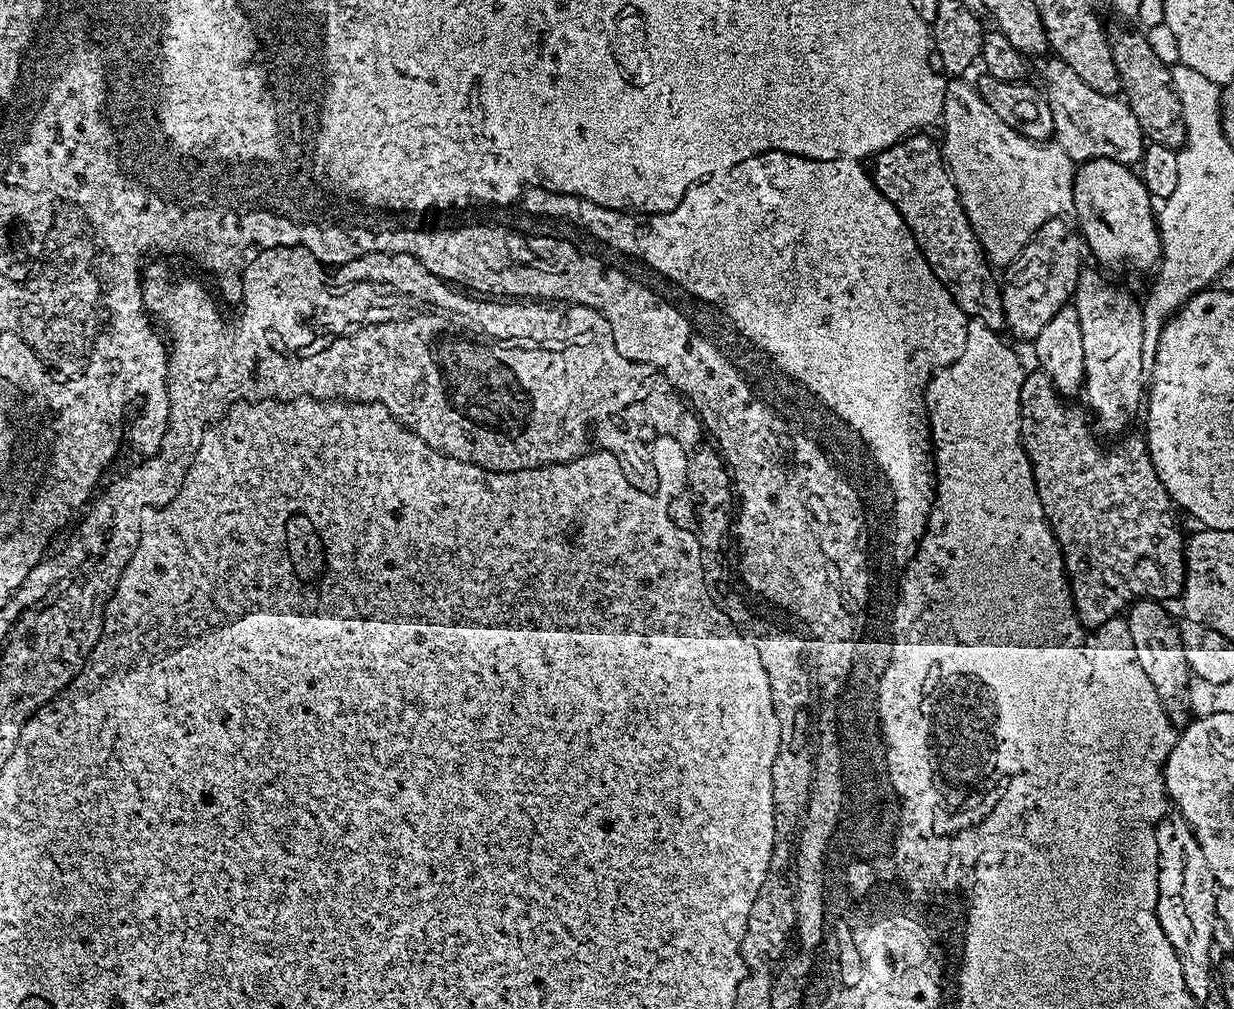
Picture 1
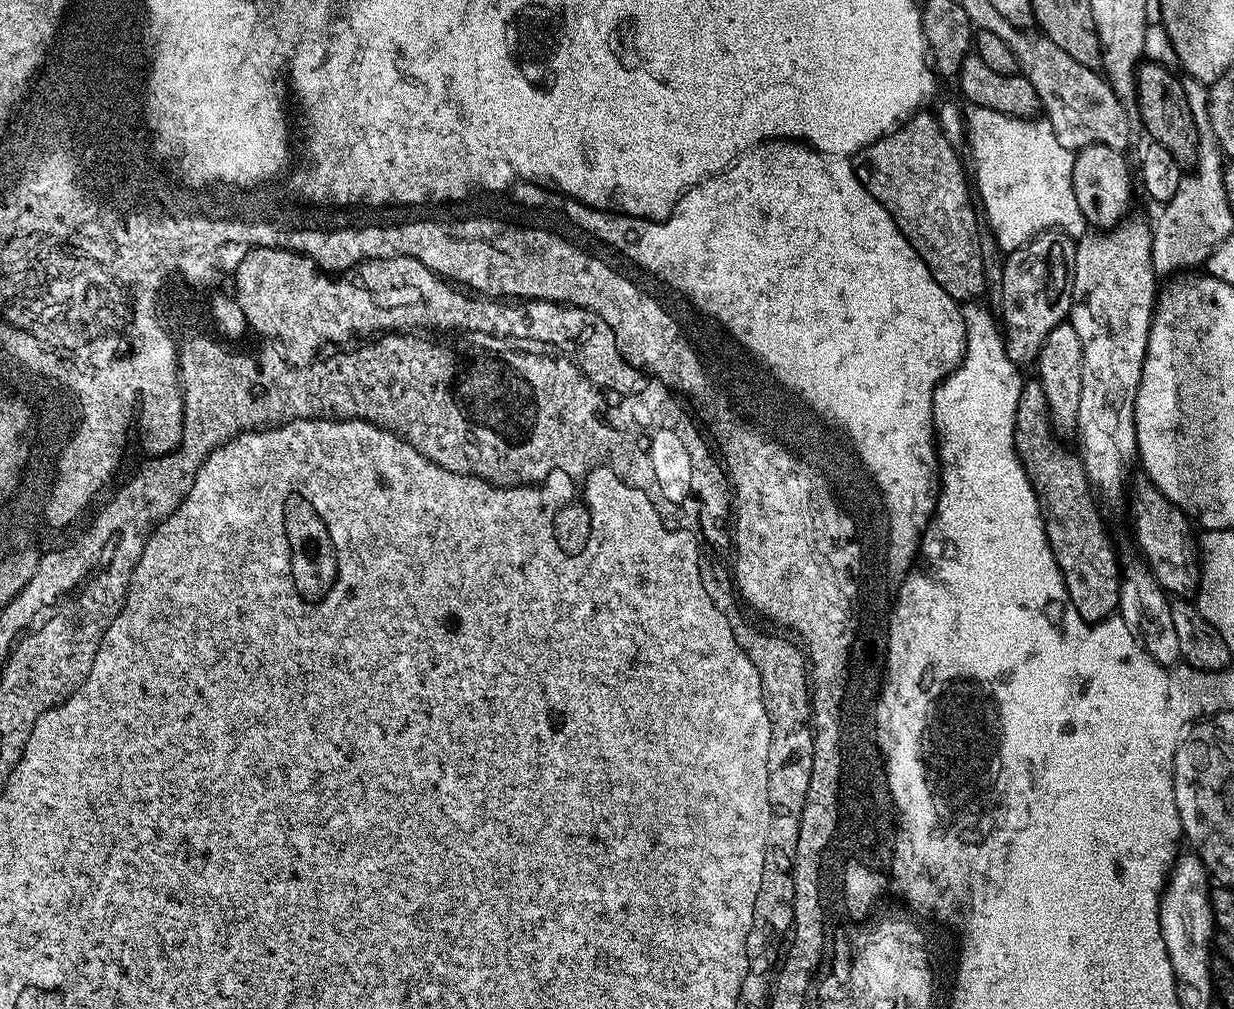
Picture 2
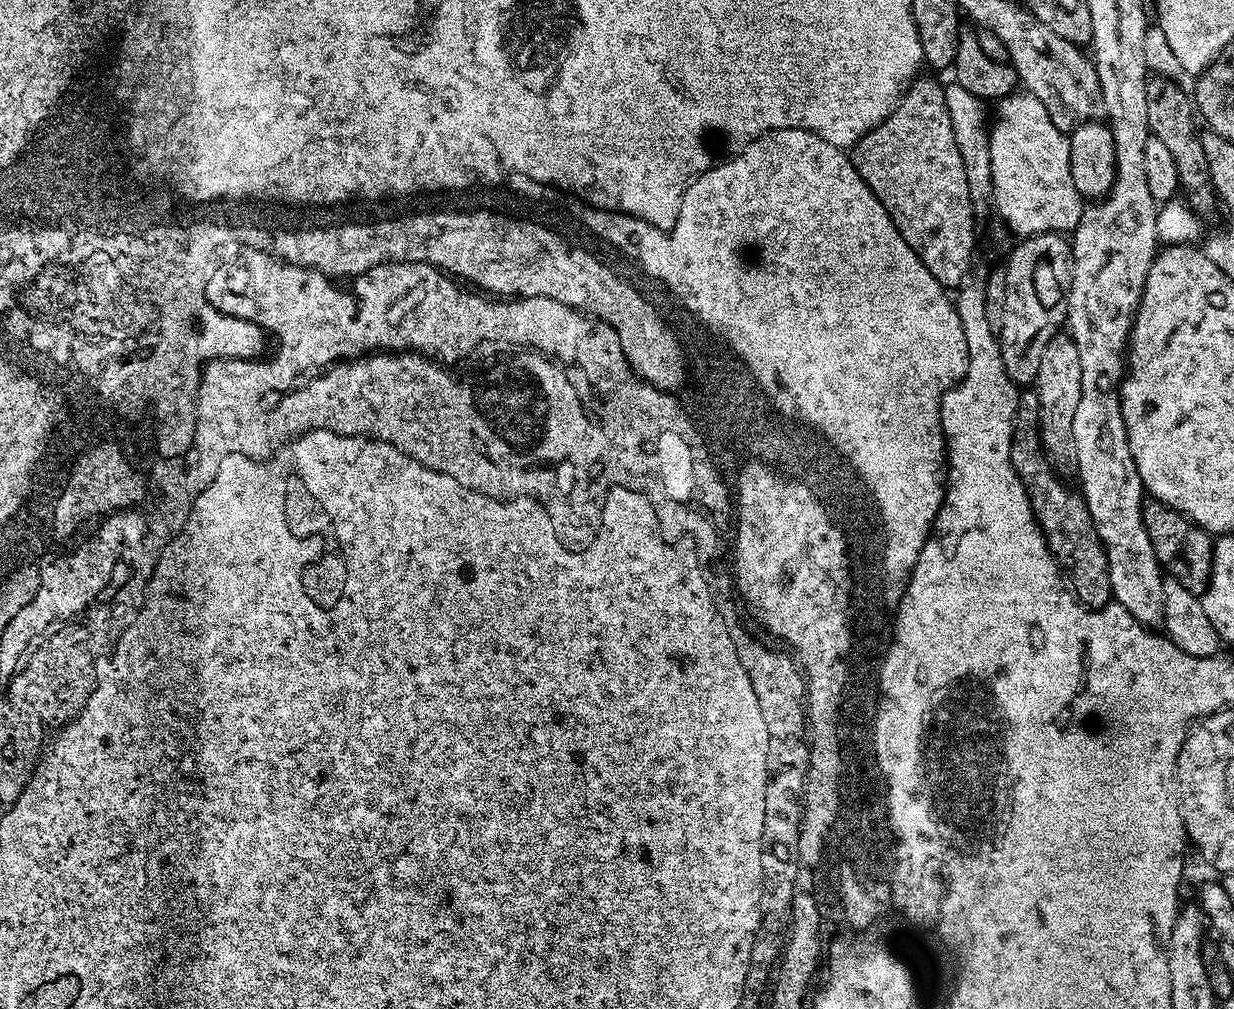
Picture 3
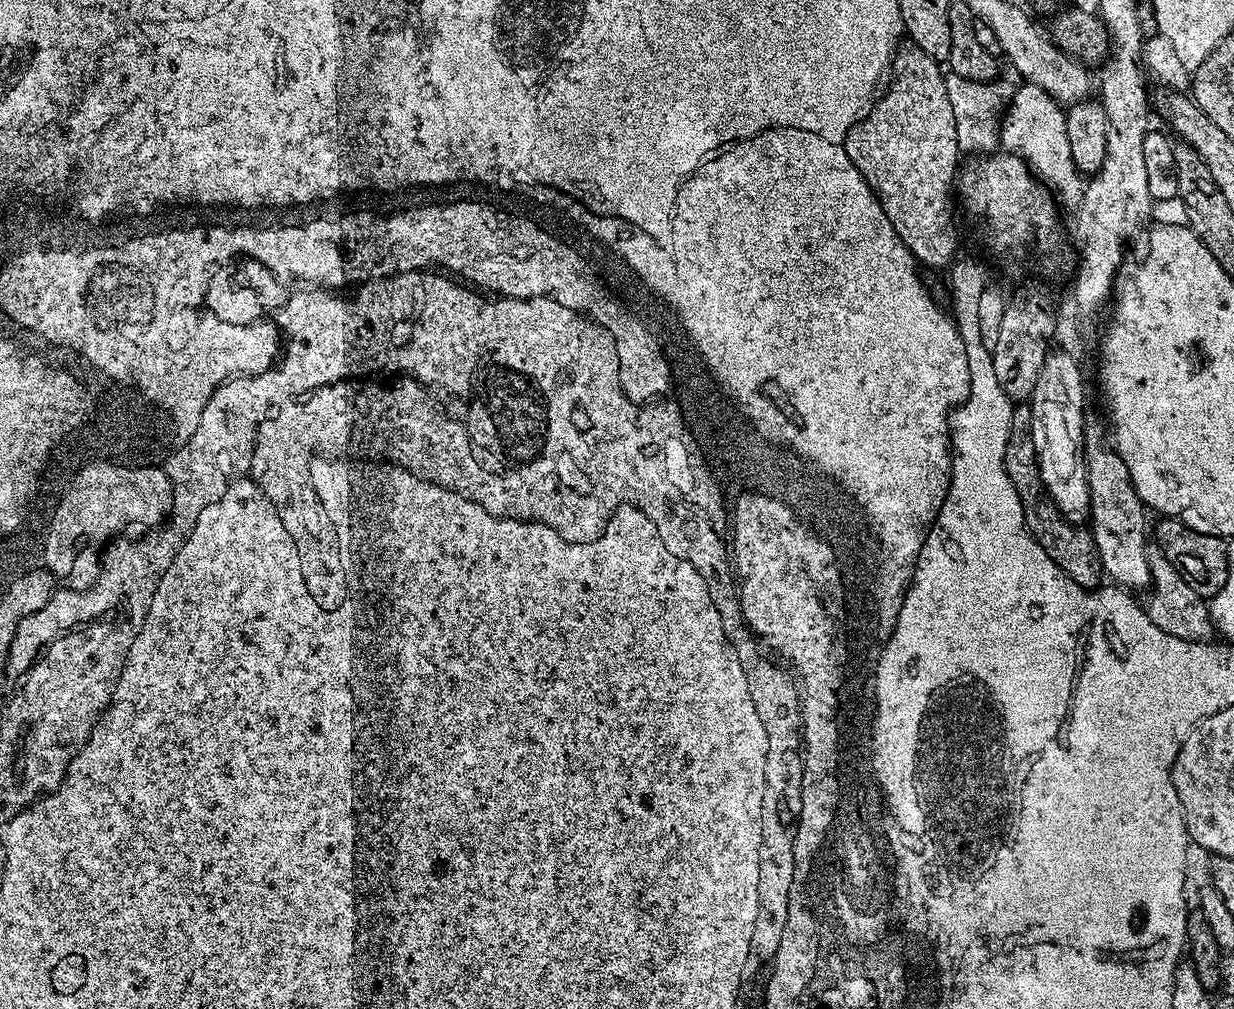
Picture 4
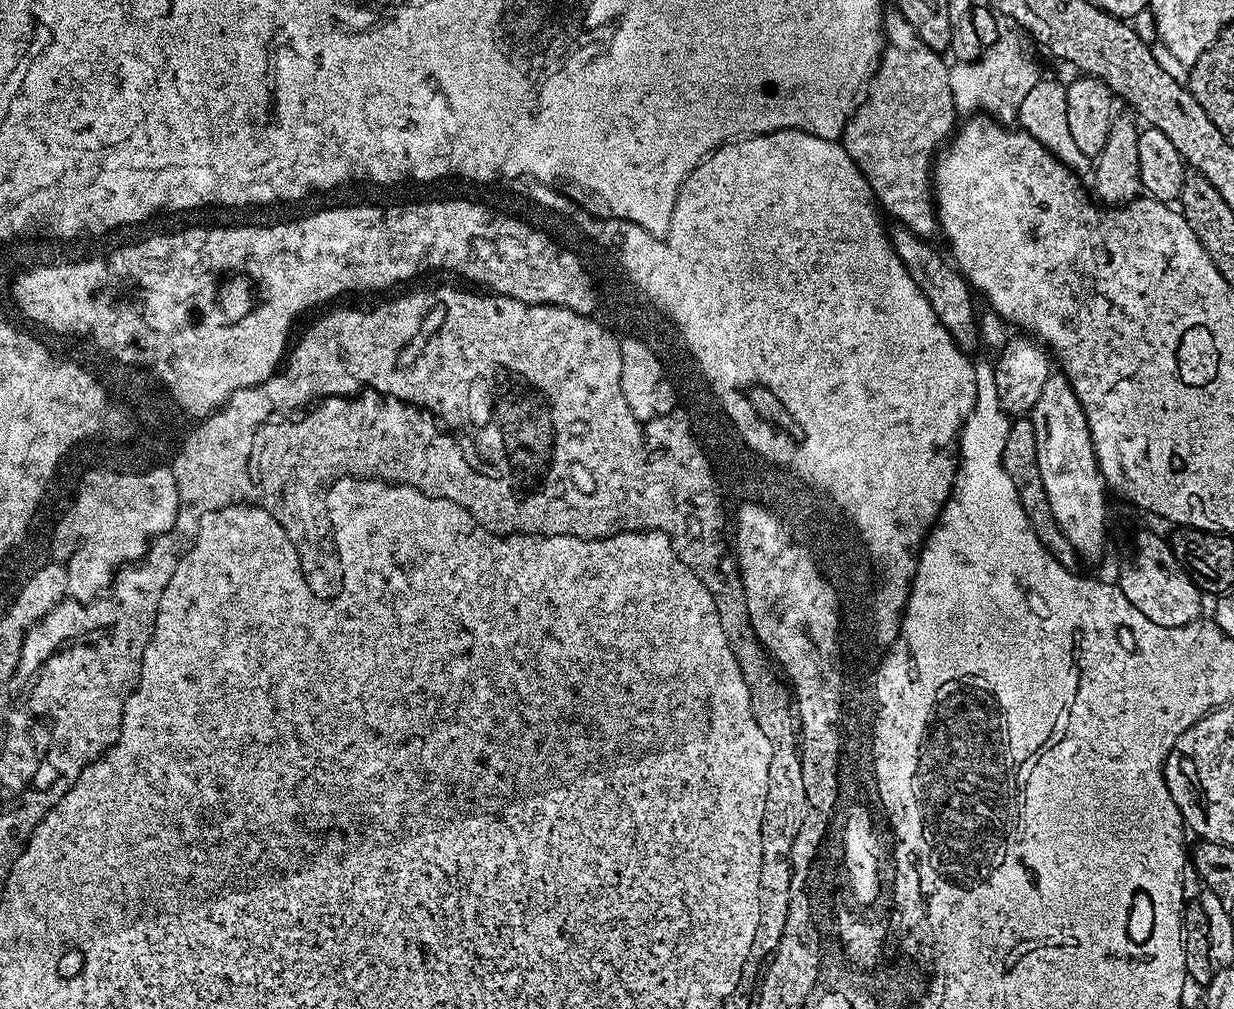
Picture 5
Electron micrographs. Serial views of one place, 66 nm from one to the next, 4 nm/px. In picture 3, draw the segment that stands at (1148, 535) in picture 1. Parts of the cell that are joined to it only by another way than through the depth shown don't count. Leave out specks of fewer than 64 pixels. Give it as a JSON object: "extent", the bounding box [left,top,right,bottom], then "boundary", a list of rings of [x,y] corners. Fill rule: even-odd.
{"extent":[1008,390,1213,610],"boundary":[[[1034,390],[1021,391],[1016,397],[1016,413],[1010,421],[1008,437],[1008,462],[1014,466],[1016,479],[1022,482],[1035,524],[1048,544],[1048,555],[1056,560],[1056,567],[1062,573],[1071,595],[1089,610],[1104,608],[1112,600],[1104,547],[1098,538],[1098,530],[1094,530],[1083,495],[1076,490],[1071,492],[1060,481],[1063,479],[1044,452],[1040,441],[1038,394]],[[1149,499],[1144,505],[1144,521],[1161,569],[1171,579],[1182,582],[1186,590],[1190,590],[1196,596],[1203,596],[1212,577],[1213,537],[1186,519],[1182,513],[1153,499]]]}

